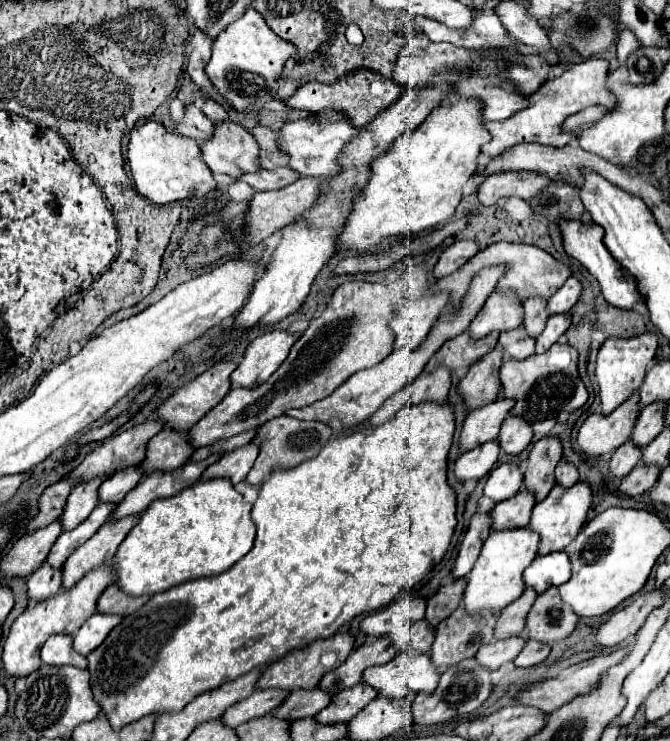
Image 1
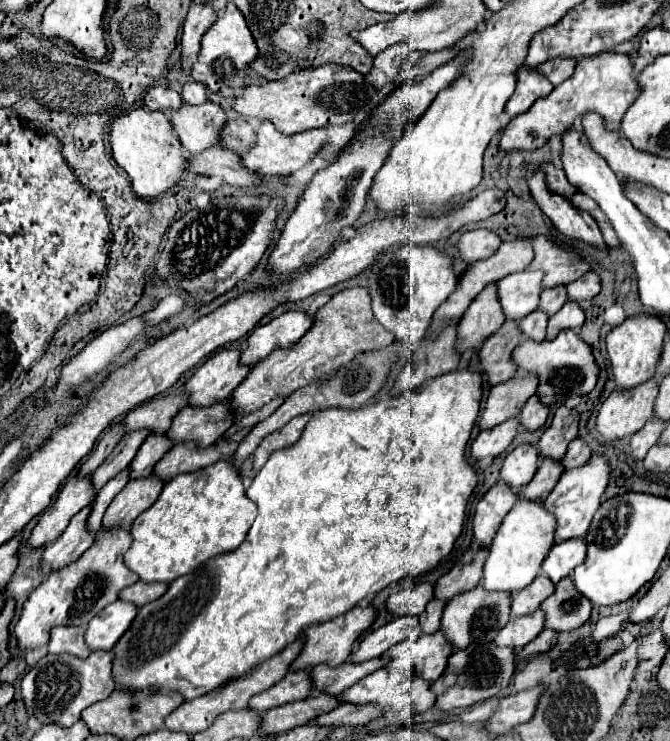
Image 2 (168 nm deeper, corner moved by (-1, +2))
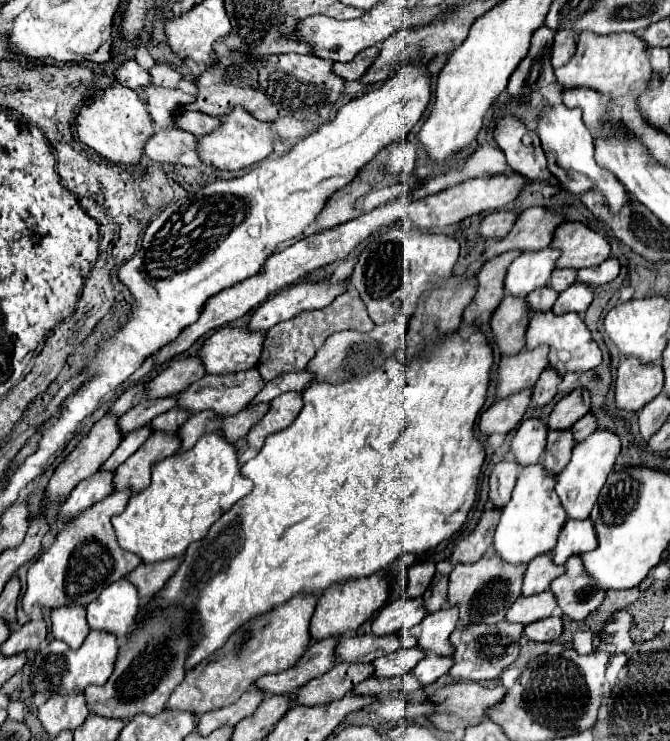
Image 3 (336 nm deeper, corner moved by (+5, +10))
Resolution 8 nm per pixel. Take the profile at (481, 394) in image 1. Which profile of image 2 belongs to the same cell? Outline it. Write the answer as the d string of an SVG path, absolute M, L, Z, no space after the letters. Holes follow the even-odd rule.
M506 320L502 328L484 342L480 350L480 362L492 386L516 376L516 364L512 364L512 352L520 344L520 340L522 332L518 328L518 322Z

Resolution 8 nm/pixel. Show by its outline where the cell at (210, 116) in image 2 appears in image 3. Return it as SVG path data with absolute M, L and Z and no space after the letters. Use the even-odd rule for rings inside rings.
M150 84L144 88L148 94L148 112L158 130L170 130L176 126L178 114L184 110L184 106L192 104L196 98L192 94L186 94L182 90L170 90L156 84Z

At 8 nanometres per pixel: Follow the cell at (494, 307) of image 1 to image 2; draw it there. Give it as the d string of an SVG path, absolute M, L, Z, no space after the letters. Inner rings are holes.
M522 270L508 274L498 282L498 296L504 308L506 318L520 320L538 308L544 272L540 270Z

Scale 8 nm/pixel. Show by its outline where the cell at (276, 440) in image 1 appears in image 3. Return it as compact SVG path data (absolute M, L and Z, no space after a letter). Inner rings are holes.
M286 392L278 398L274 398L270 402L270 410L266 412L266 416L248 432L246 440L248 440L248 446L254 448L254 450L260 450L264 440L278 432L278 430L284 430L288 428L294 418L300 414L302 410L302 394L300 392Z

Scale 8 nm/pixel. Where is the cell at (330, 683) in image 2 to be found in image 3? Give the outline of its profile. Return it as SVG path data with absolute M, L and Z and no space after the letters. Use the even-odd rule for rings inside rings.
M398 634L390 636L354 636L354 638L342 638L336 644L336 660L348 662L348 664L364 664L372 662L378 656L392 654L400 648Z

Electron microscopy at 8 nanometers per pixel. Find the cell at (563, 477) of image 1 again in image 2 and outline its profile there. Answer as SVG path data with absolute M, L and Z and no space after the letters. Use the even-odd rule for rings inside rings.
M574 438L574 440L570 442L570 446L568 446L566 456L562 458L562 464L564 464L566 470L568 470L568 468L578 468L578 466L586 464L586 462L590 460L590 456L592 456L590 446L588 446L584 440Z

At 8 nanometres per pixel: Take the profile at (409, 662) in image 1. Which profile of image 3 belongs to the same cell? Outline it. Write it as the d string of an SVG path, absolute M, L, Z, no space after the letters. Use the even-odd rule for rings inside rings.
M442 608L434 614L428 614L418 626L412 628L412 636L418 640L418 648L424 654L436 656L452 656L454 650L450 646L448 636L458 624L456 608Z

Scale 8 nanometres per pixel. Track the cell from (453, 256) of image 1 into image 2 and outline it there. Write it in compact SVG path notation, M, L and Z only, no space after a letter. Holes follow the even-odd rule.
M478 228L478 230L466 232L462 236L458 248L460 248L462 258L468 264L472 264L472 262L490 258L498 250L500 244L502 244L502 238L498 234L494 234L492 230L486 230L486 228Z

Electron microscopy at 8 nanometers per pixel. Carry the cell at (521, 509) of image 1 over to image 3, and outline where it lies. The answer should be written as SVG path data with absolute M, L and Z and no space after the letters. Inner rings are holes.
M570 430L548 432L548 442L542 458L544 470L552 476L558 476L558 472L562 472L562 468L568 464L572 448L574 448L574 438L570 436Z

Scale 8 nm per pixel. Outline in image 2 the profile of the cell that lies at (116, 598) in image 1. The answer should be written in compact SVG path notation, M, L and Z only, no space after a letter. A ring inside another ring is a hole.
M138 580L136 584L124 588L124 590L120 592L120 598L122 598L122 600L128 600L128 602L134 602L136 606L144 606L144 604L154 602L156 598L160 598L166 590L168 590L168 584L164 584L164 582L144 584L142 580Z

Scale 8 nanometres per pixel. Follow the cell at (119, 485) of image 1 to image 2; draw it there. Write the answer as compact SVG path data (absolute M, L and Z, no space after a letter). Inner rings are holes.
M150 434L144 444L140 446L138 454L134 456L130 468L130 478L146 478L152 474L156 462L172 448L172 440L168 440L166 434Z

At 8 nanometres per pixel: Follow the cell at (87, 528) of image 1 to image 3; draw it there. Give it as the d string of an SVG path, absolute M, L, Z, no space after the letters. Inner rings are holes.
M148 426L146 428L140 428L138 432L130 432L122 440L122 444L114 450L114 454L100 466L100 470L102 472L114 472L122 462L126 462L148 440L148 436L150 436L150 428Z

